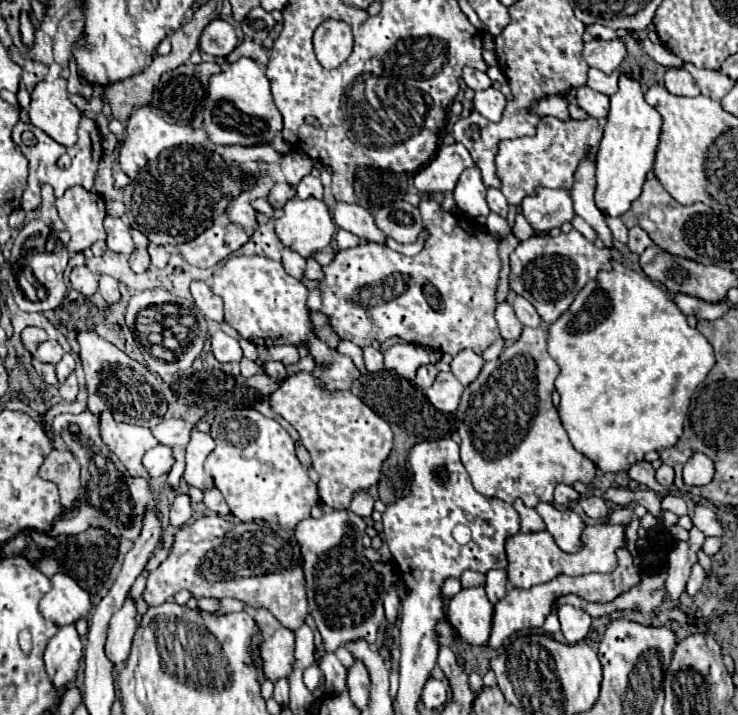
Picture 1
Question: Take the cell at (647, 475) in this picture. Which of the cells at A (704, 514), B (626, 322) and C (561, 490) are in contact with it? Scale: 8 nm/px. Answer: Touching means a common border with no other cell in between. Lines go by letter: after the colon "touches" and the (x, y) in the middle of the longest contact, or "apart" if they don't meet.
A: apart
B: touches (633, 464)
C: apart

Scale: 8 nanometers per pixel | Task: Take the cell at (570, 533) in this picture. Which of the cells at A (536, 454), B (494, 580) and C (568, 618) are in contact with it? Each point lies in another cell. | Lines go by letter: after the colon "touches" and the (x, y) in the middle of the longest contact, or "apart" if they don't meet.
A: touches (544, 501)
B: apart
C: apart

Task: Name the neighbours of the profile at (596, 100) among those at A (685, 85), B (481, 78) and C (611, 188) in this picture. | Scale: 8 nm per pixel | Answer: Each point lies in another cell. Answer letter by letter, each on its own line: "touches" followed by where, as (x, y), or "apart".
A: apart
B: apart
C: touches (609, 106)

